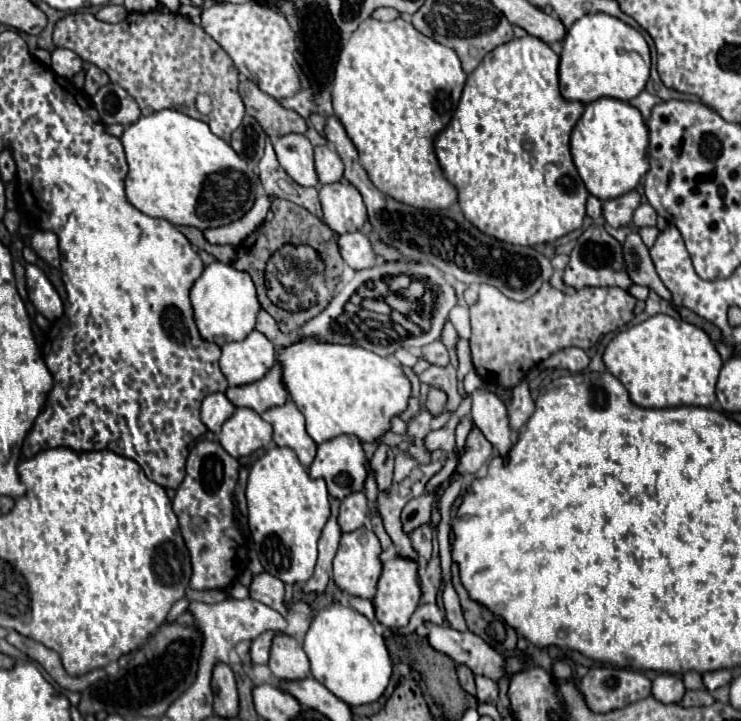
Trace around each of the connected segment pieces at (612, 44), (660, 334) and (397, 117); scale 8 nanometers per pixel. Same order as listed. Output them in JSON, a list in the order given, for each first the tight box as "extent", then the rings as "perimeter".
[{"extent":[559,12,649,104],"perimeter":[[[603,12],[587,14],[569,28],[563,40],[559,86],[565,100],[579,100],[589,104],[609,96],[629,102],[645,88],[649,80],[649,68],[649,46],[635,28]]]},{"extent":[603,314,723,408],"perimeter":[[[655,314],[641,324],[621,330],[605,348],[603,362],[627,388],[631,400],[641,408],[669,406],[715,406],[715,384],[723,360],[705,330],[675,320],[667,314]]]},{"extent":[333,18,467,210],"perimeter":[[[367,18],[347,40],[335,66],[333,110],[345,126],[347,136],[353,140],[369,180],[383,194],[425,210],[443,210],[457,204],[457,188],[443,176],[433,144],[437,134],[451,122],[465,80],[467,74],[463,72],[457,54],[451,48],[423,36],[403,18],[391,22]]]}]

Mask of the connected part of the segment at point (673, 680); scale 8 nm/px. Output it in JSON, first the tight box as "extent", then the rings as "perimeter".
{"extent":[651,674,685,704],"perimeter":[[[659,674],[655,680],[653,680],[653,688],[651,688],[651,694],[663,702],[663,704],[673,704],[673,702],[679,702],[681,696],[685,692],[685,686],[683,686],[683,680],[681,676],[675,676],[675,674]]]}

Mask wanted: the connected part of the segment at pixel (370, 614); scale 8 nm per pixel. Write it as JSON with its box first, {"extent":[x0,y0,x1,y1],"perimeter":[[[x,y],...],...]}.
{"extent":[349,598,375,622],"perimeter":[[[349,598],[351,606],[361,612],[363,616],[367,616],[371,622],[375,622],[375,604],[373,600],[363,600],[363,598]]]}

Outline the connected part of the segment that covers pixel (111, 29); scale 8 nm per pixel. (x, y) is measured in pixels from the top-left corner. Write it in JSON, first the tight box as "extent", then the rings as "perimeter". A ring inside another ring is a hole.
{"extent":[53,10,245,142],"perimeter":[[[159,10],[147,12],[147,14],[133,12],[123,22],[117,22],[117,24],[101,22],[93,14],[83,14],[83,12],[67,14],[65,18],[57,20],[57,24],[55,24],[53,44],[57,48],[73,50],[85,62],[89,62],[89,64],[93,62],[103,72],[107,72],[113,84],[117,82],[121,88],[125,88],[137,100],[143,116],[149,114],[149,108],[153,112],[163,110],[163,108],[177,110],[177,112],[183,112],[183,114],[187,114],[191,118],[203,120],[205,124],[209,124],[213,134],[217,134],[219,138],[223,138],[227,142],[229,142],[229,134],[243,120],[245,106],[243,106],[243,100],[241,100],[241,96],[237,92],[239,70],[235,68],[235,64],[231,62],[227,52],[201,26],[193,24],[189,18],[183,18],[181,14],[163,14]],[[201,92],[207,94],[213,100],[213,112],[209,116],[201,116],[197,112],[197,108],[195,108],[195,98]]]}

